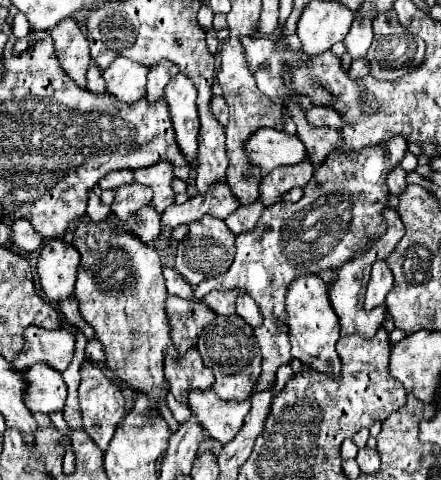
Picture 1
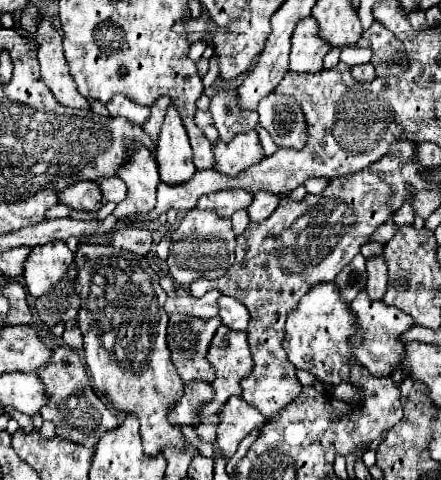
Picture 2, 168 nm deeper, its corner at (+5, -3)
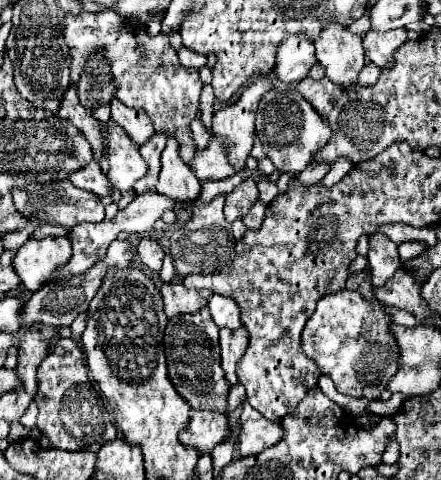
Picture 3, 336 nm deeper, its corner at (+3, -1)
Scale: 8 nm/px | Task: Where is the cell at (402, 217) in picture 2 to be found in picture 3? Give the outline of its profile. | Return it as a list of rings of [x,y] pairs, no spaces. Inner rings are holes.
[[[382,234],[370,236],[368,262],[372,266],[372,284],[374,286],[384,286],[386,280],[390,280],[392,274],[402,266],[398,246]]]

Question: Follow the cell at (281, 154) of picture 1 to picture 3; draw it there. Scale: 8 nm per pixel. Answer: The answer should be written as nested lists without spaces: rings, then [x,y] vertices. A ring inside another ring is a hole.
[[[212,138],[212,142],[208,142],[206,150],[196,152],[196,158],[192,158],[190,168],[194,170],[200,184],[210,182],[210,180],[224,180],[234,174],[234,168],[230,166],[230,162],[226,158],[220,138]]]

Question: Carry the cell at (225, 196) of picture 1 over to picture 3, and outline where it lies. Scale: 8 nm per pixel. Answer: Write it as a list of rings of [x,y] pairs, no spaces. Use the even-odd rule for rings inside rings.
[[[256,178],[244,180],[240,186],[234,188],[232,194],[226,196],[226,206],[224,214],[228,222],[234,222],[236,218],[244,218],[248,214],[250,206],[258,200],[258,188],[256,188]]]

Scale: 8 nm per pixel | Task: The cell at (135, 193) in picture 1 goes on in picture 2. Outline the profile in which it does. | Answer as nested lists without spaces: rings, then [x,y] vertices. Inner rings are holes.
[[[112,176],[112,178],[100,178],[96,180],[100,184],[100,190],[102,190],[102,196],[106,200],[112,200],[112,202],[122,202],[126,198],[126,184],[122,184],[120,178]]]

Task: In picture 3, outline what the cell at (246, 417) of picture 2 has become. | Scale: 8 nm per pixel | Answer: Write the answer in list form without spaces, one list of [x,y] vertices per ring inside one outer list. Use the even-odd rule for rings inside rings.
[[[244,402],[244,412],[242,412],[240,424],[242,424],[242,432],[240,432],[240,440],[238,440],[238,450],[242,452],[242,456],[256,456],[264,448],[270,448],[276,442],[280,442],[280,438],[284,436],[280,422],[266,420],[248,402]]]

